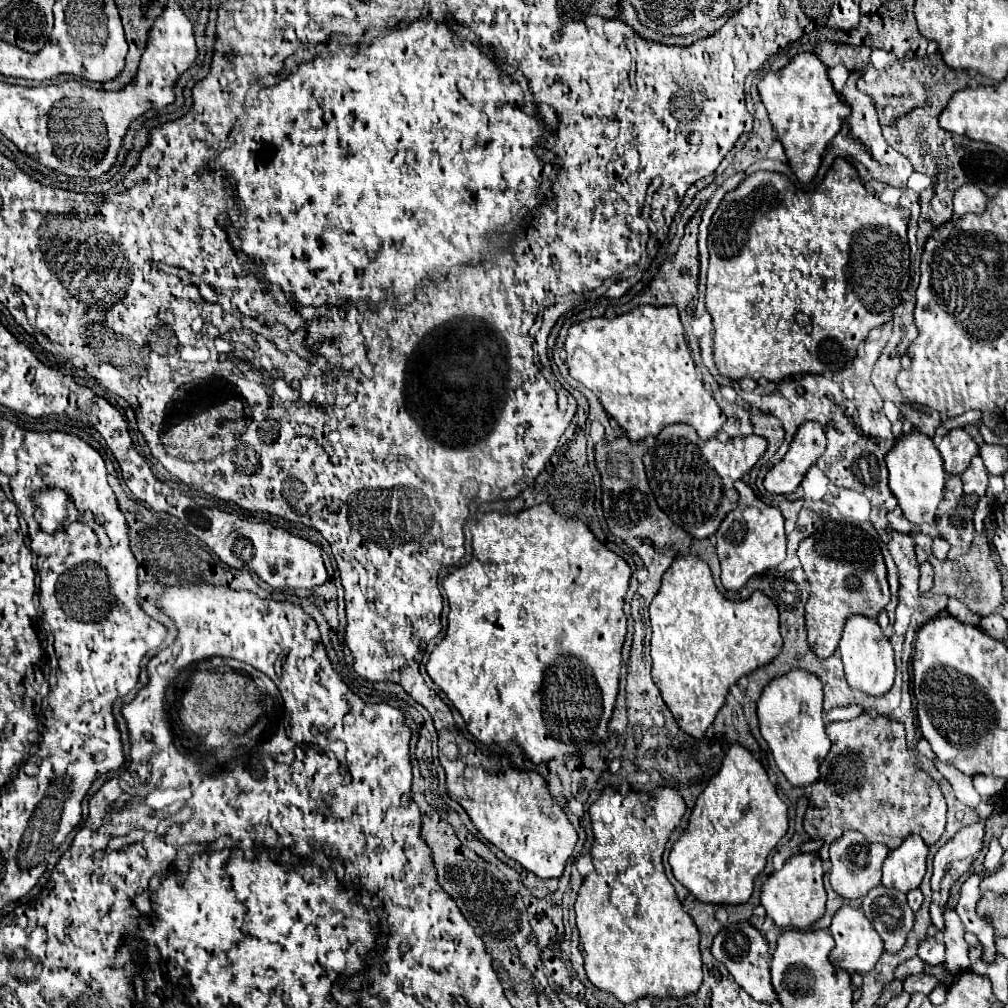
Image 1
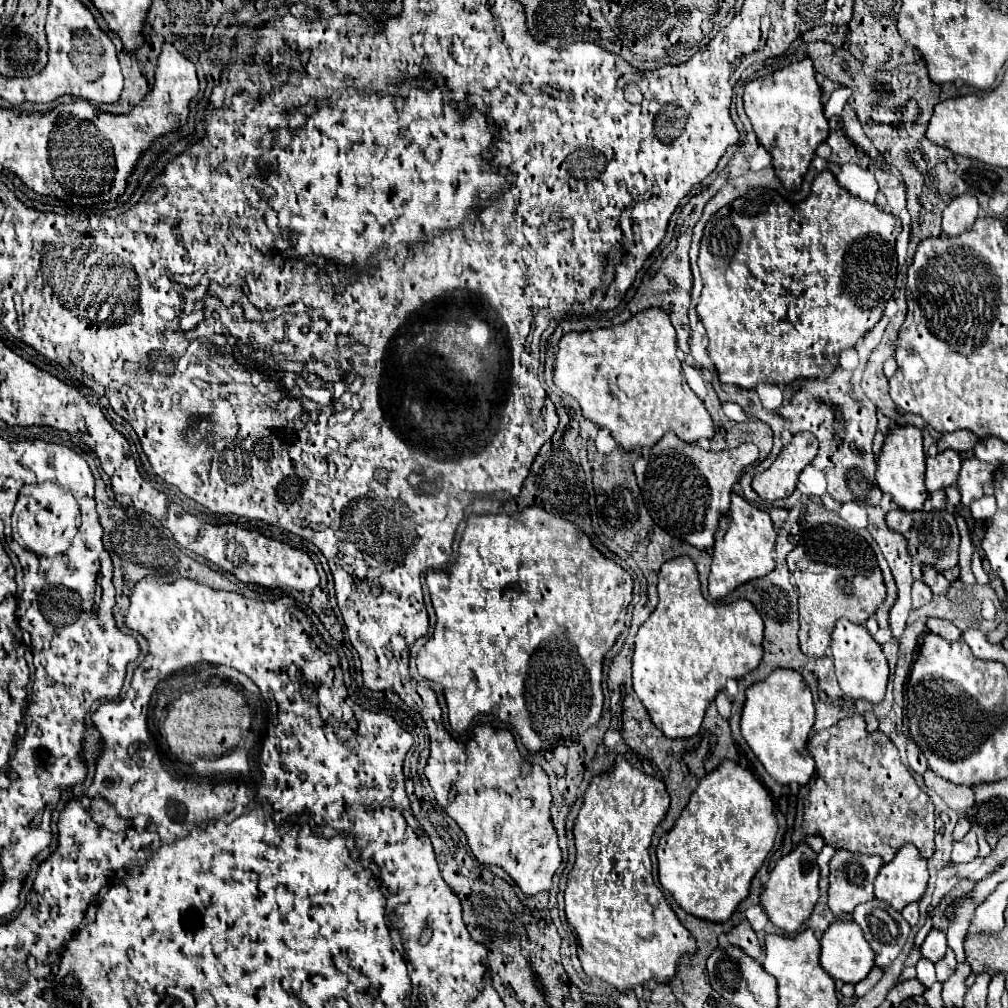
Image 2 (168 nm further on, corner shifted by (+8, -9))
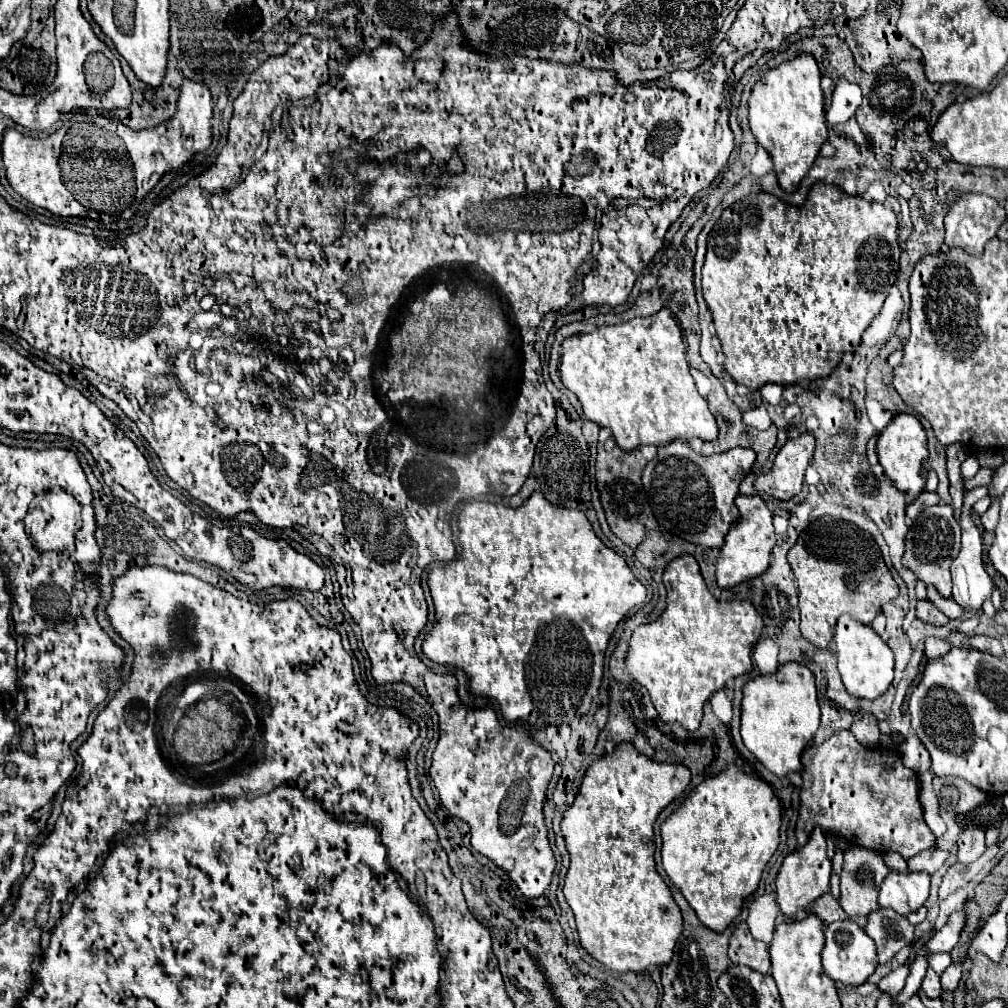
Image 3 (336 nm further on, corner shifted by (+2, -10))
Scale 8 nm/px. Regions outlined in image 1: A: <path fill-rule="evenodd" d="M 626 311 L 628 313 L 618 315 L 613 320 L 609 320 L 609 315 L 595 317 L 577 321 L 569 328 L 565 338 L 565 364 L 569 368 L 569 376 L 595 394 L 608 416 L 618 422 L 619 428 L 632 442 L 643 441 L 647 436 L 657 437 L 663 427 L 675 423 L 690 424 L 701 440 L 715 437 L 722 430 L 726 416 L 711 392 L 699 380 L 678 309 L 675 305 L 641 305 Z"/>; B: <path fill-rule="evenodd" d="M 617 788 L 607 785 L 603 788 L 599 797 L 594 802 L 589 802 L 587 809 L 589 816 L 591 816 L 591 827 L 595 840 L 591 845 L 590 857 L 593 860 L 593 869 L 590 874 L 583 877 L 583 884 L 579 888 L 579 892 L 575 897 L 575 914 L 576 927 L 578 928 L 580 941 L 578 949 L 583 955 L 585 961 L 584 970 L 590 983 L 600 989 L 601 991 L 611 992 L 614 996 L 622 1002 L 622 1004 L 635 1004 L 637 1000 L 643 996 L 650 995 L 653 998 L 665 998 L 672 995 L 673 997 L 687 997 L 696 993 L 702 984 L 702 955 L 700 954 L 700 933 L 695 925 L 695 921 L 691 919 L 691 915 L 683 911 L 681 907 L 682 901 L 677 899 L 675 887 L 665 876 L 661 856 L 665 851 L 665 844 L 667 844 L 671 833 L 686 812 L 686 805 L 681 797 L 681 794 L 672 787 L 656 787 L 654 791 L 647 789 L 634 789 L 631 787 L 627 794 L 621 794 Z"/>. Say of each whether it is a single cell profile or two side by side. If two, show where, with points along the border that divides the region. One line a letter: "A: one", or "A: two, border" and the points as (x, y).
A: one
B: one

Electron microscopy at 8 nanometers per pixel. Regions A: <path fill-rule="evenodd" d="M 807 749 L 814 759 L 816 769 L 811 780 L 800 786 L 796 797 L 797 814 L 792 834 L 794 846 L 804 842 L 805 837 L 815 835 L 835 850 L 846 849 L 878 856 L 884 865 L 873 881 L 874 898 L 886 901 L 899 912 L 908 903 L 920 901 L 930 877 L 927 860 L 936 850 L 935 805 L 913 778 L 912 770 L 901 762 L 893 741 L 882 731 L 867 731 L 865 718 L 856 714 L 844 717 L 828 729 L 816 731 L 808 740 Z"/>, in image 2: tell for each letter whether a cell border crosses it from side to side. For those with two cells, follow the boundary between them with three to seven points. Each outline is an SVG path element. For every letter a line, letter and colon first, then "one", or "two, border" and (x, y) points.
A: two, border (926, 860), (911, 843), (906, 842), (890, 860), (884, 863)

